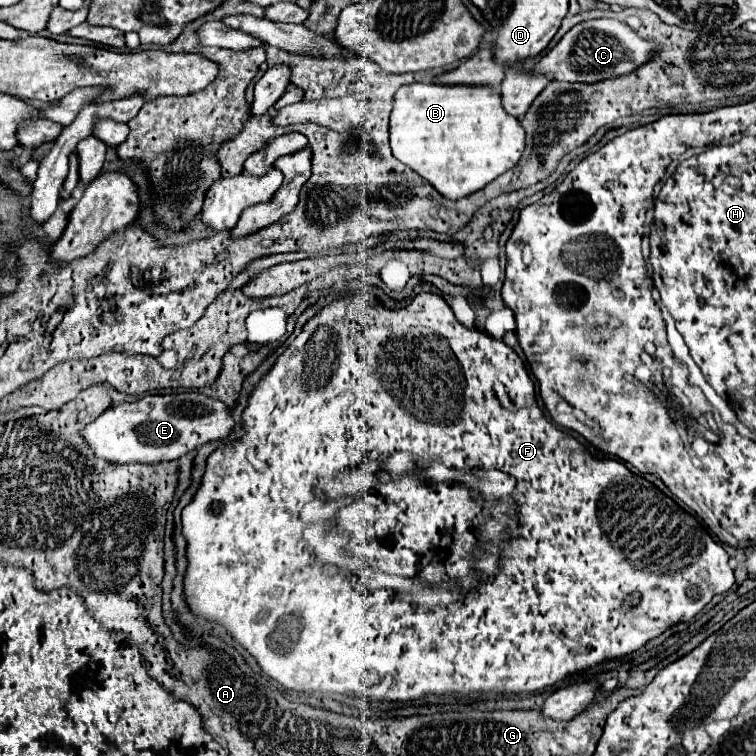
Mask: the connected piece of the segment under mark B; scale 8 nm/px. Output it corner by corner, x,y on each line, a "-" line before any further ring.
405,84
397,90
391,112
393,156
423,176
441,196
461,200
483,190
519,162
525,132
501,108
501,96
489,88

